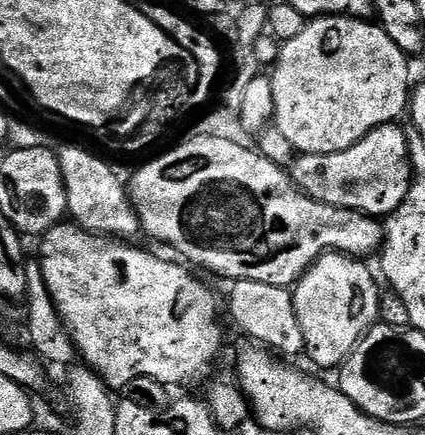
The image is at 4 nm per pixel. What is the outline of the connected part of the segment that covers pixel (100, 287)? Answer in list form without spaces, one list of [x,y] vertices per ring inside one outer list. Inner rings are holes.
[[[63,221],[41,236],[42,259],[40,258],[42,276],[50,290],[50,296],[54,299],[54,304],[58,307],[60,317],[66,322],[66,328],[70,330],[70,335],[74,339],[74,346],[81,362],[96,372],[107,387],[117,389],[117,387],[126,387],[129,383],[137,381],[141,375],[147,375],[150,379],[155,379],[158,383],[198,383],[209,380],[212,375],[210,366],[214,363],[214,358],[222,351],[222,327],[218,324],[218,303],[214,300],[214,295],[193,275],[189,266],[181,262],[169,263],[166,259],[161,259],[158,255],[153,255],[150,251],[145,251],[142,247],[130,247],[129,242],[119,241],[113,237],[99,237],[88,234],[82,227],[75,225],[70,221]],[[84,246],[90,250],[90,263],[66,263],[66,254],[70,247],[78,251]]]

